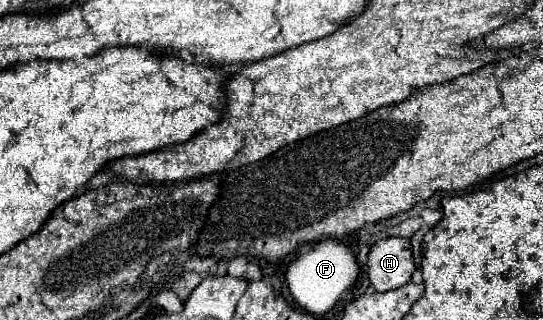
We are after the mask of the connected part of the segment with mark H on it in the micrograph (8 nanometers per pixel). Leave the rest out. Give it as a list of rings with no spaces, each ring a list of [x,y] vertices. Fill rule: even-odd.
[[[404,237],[380,239],[368,253],[368,279],[380,293],[406,285],[414,269],[412,247]]]

